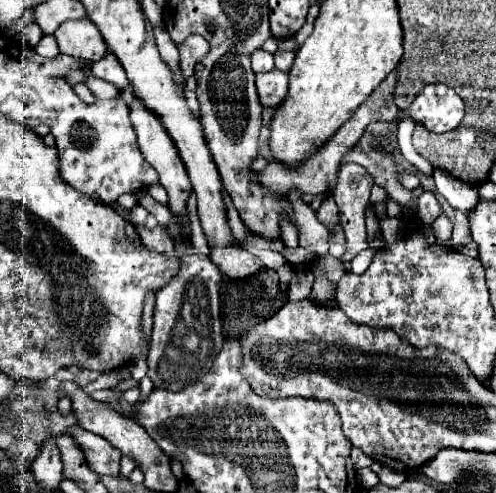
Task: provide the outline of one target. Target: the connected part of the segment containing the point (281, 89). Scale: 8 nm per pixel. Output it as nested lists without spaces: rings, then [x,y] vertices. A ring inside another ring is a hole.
[[[268,71],[256,75],[256,89],[262,105],[276,107],[280,105],[288,95],[288,73],[284,71]]]

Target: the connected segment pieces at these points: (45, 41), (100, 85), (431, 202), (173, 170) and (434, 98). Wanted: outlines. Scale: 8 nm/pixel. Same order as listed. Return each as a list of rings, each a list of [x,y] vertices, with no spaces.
[[[44,35],[40,39],[40,43],[34,47],[34,51],[42,57],[54,57],[58,53],[58,45],[56,45],[56,39],[54,35]]]
[[[88,73],[86,85],[90,87],[90,91],[98,97],[98,99],[120,99],[122,89],[118,89],[116,85],[104,81],[104,79],[96,79],[92,73]]]
[[[424,191],[418,197],[418,217],[424,223],[432,223],[440,213],[442,213],[442,209],[440,209],[440,203],[436,201],[434,193],[432,191]]]
[[[134,97],[132,105],[130,105],[130,119],[132,119],[132,127],[134,127],[136,135],[138,135],[138,145],[140,145],[140,151],[144,155],[144,159],[158,171],[160,185],[168,191],[168,197],[170,197],[168,207],[182,217],[184,231],[190,233],[188,219],[186,219],[186,201],[188,201],[188,195],[190,195],[192,185],[190,185],[190,177],[188,177],[188,171],[184,167],[184,161],[182,161],[182,157],[180,157],[180,153],[178,153],[178,149],[176,149],[170,133],[162,125],[160,117],[154,111],[150,111],[138,97]]]
[[[432,83],[416,95],[410,109],[400,111],[398,119],[404,117],[412,117],[416,123],[424,123],[434,133],[452,131],[464,117],[464,101],[452,87],[444,83]]]

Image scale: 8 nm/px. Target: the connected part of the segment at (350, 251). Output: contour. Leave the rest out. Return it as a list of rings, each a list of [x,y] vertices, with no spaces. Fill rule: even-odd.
[[[346,163],[338,171],[336,187],[332,191],[340,211],[340,221],[346,233],[346,255],[344,263],[350,263],[360,251],[368,249],[366,241],[366,207],[370,201],[370,189],[374,181],[362,165]]]

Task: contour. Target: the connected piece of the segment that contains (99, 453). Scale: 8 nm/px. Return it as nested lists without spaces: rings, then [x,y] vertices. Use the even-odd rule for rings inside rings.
[[[70,427],[66,431],[68,437],[76,441],[76,445],[82,449],[86,465],[98,473],[98,475],[120,475],[120,451],[112,447],[108,441],[104,441],[100,435],[84,431],[82,427]]]

